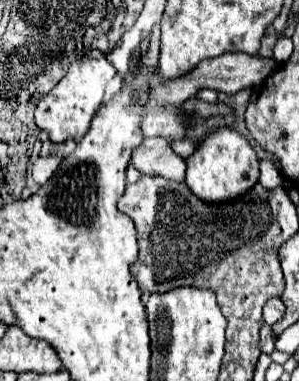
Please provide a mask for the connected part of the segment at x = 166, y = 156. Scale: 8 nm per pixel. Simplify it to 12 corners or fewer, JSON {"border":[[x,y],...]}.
{"border":[[145,139],[131,163],[143,175],[185,183],[185,159]]}

